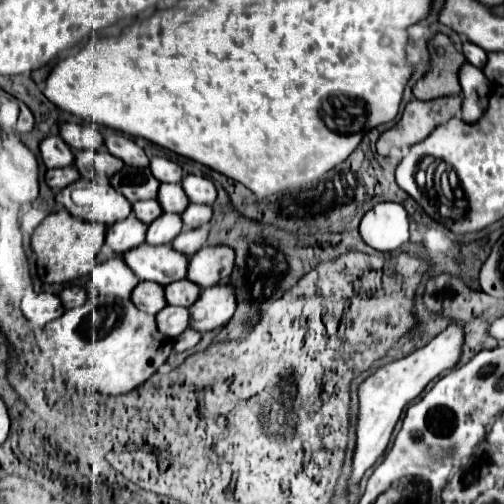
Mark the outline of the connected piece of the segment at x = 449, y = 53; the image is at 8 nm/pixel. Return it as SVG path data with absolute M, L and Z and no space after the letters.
M434 34L428 40L430 70L414 84L412 94L420 100L430 100L446 94L460 94L458 70L464 64L464 54L450 42L446 34Z

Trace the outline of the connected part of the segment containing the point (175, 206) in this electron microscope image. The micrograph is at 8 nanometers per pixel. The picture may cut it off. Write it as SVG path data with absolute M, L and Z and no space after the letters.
M160 182L158 202L160 202L164 212L178 212L178 214L182 214L182 210L186 210L186 206L190 204L190 200L186 198L186 192L182 190L181 182Z

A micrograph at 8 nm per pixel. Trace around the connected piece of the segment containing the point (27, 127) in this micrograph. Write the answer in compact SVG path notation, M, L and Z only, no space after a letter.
M18 102L20 104L20 116L18 116L18 124L16 124L16 132L18 134L26 134L26 132L30 132L32 130L32 126L34 126L34 116L32 116L32 112L30 112L30 108L24 104L24 102Z

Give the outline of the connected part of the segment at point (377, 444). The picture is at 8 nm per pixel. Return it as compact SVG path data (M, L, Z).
M450 324L446 330L442 330L430 344L426 344L424 348L394 360L386 366L382 366L376 374L372 374L370 378L366 378L360 384L360 414L358 414L358 442L356 442L356 450L354 450L354 470L352 470L352 484L350 490L354 486L358 486L360 478L364 476L364 472L384 454L392 430L402 414L402 410L420 396L420 392L426 388L426 384L430 380L434 380L438 374L442 374L444 370L454 368L460 362L462 356L462 342L464 342L464 330L462 326L454 326Z

